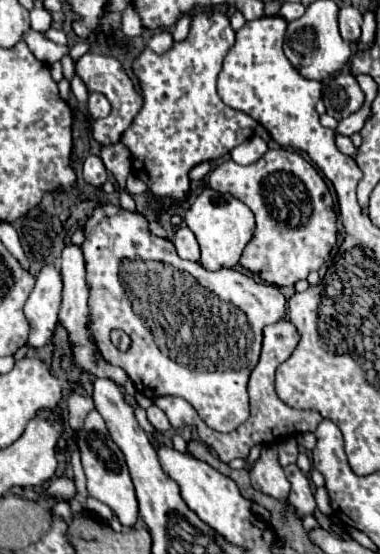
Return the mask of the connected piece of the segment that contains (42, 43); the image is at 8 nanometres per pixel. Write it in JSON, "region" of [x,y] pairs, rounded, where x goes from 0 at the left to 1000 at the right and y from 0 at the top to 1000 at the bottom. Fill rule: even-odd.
{"region":[[[74,56],[63,63],[63,74],[74,78],[74,85],[84,88],[89,103],[121,117],[142,114],[142,110],[158,110],[168,99],[184,96],[184,85],[179,81],[147,81],[137,78],[132,70],[121,70],[116,60],[95,60],[95,56]]]}

